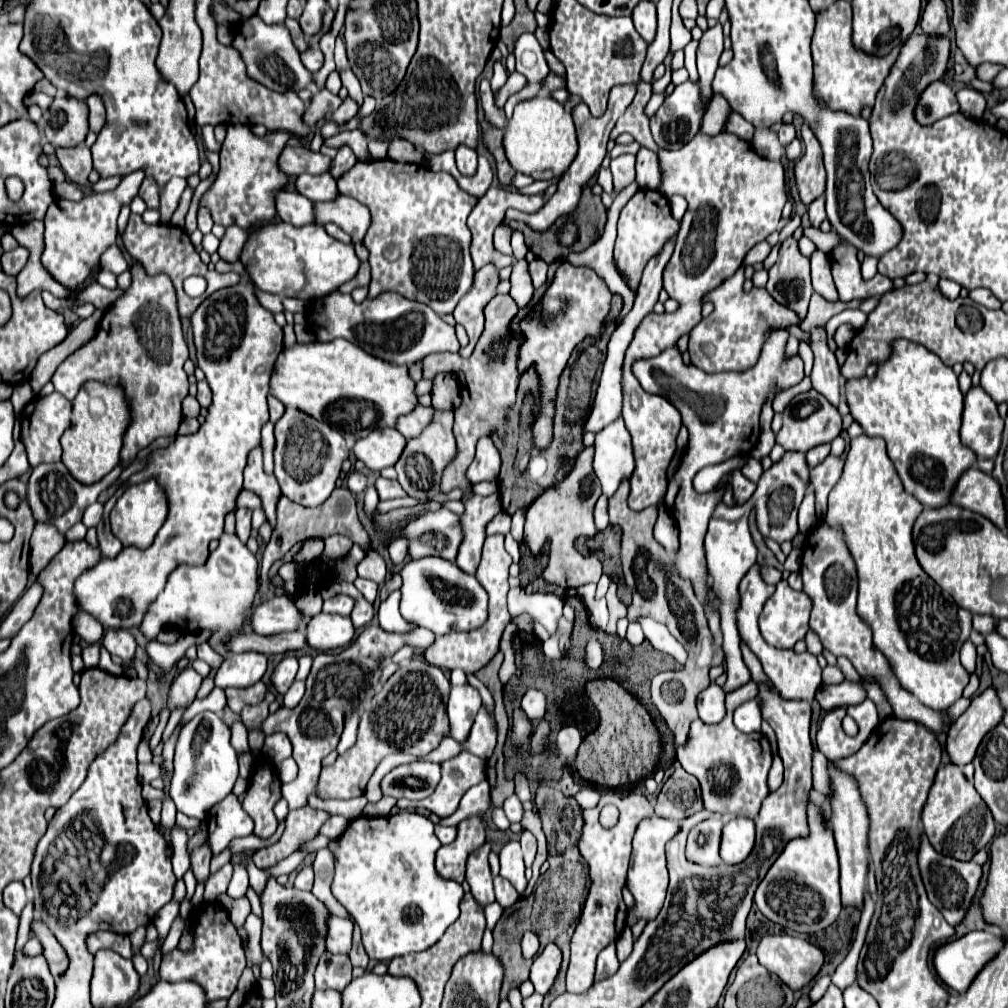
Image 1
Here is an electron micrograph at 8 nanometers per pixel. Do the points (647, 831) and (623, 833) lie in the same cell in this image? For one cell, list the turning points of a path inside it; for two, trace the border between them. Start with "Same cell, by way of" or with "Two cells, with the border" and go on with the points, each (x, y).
Two cells, with the border (628, 913), (629, 910), (624, 902), (623, 891), (627, 886), (626, 878), (628, 877), (632, 853), (632, 840), (639, 823), (643, 819), (655, 816)

